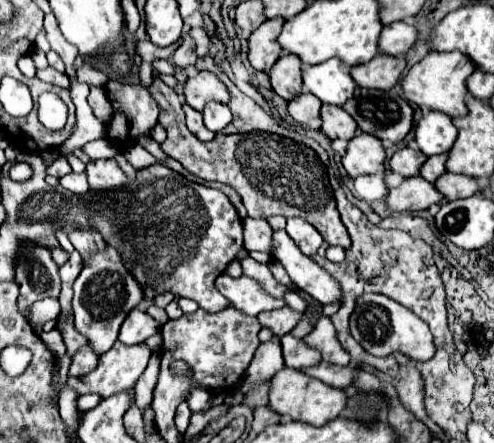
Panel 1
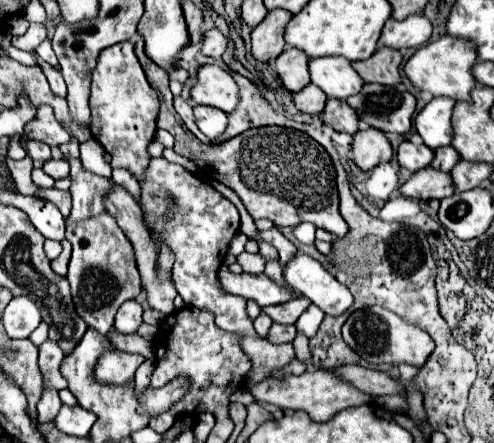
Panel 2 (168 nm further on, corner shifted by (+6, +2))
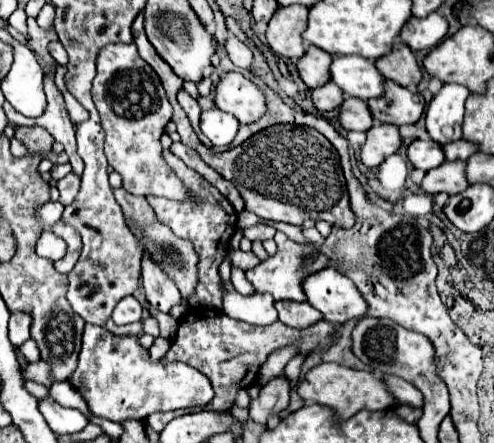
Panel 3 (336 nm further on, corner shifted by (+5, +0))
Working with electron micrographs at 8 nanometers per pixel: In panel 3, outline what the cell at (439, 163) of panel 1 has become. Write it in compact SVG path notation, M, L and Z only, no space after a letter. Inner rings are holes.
M457 140L453 144L443 146L447 160L467 160L471 154L477 152L477 144L469 144L467 140Z

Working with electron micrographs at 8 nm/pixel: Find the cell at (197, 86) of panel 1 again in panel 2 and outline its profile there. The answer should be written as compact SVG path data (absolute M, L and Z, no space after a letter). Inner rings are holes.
M216 64L200 66L196 72L196 82L190 90L190 98L194 104L206 104L232 112L238 104L238 86L228 70Z

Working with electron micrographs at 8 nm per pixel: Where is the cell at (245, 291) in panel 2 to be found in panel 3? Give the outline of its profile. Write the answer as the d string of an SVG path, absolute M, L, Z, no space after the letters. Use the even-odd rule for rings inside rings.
M283 232L275 234L275 242L277 242L277 254L273 258L267 258L257 268L245 272L247 280L255 286L257 292L269 292L269 294L273 294L275 300L297 300L297 302L307 300L303 286L301 286L303 280L307 276L327 268L329 258L315 244L297 244L297 242L289 240Z

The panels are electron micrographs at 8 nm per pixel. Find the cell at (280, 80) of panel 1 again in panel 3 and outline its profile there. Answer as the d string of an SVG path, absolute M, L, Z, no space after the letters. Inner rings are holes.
M309 46L309 50L305 52L305 56L297 62L297 70L301 74L301 80L313 90L317 86L323 86L325 82L331 80L331 74L329 74L329 62L333 58L317 48L317 46Z

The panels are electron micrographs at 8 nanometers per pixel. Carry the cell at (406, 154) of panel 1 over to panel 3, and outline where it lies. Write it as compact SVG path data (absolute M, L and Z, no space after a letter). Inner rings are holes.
M413 140L407 148L407 158L419 170L431 170L445 162L443 146L433 140Z

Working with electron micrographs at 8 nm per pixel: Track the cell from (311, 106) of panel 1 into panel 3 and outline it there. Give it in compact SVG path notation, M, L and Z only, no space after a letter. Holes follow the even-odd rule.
M327 82L325 86L319 86L311 92L313 96L313 104L319 112L327 112L327 110L333 110L337 106L341 106L343 102L343 92L335 86L335 82Z

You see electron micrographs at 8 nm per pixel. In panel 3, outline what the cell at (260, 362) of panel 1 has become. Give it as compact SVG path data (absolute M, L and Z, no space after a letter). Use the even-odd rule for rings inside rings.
M221 282L221 288L225 290L223 312L229 314L229 318L255 326L267 326L277 320L275 300L271 294L255 292L251 296L243 296L229 282Z

